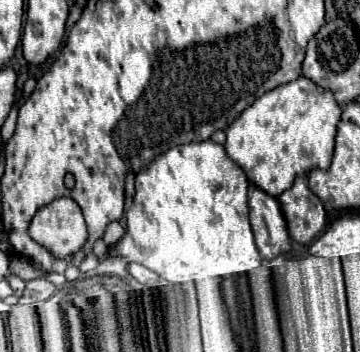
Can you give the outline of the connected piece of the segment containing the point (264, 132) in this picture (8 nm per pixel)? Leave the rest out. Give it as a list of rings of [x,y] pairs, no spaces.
[[[300,76],[298,80],[256,98],[224,130],[226,156],[244,170],[250,184],[276,198],[292,186],[296,176],[306,174],[312,168],[326,170],[330,166],[340,114],[330,90],[322,90]]]

